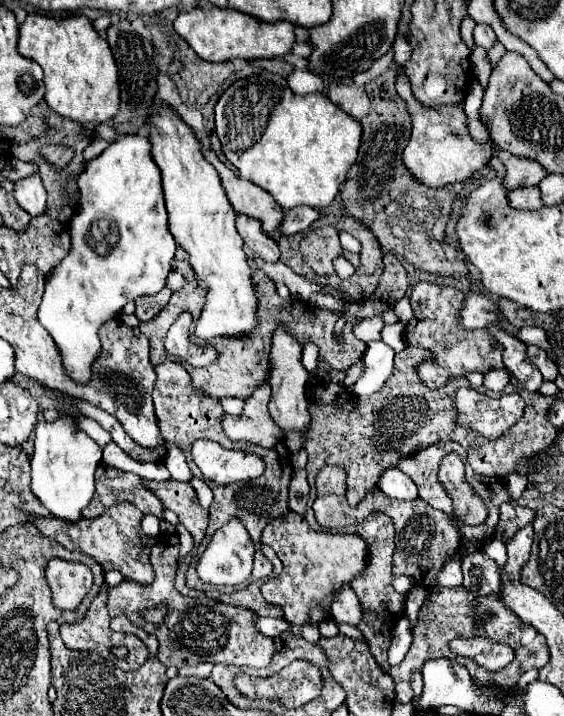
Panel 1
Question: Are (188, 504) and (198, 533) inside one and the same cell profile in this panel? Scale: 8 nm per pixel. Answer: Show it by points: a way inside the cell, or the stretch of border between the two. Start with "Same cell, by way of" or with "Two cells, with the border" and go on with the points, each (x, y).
Same cell, by way of (186, 519)

